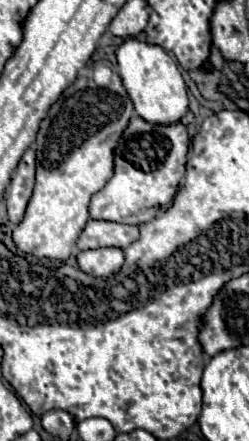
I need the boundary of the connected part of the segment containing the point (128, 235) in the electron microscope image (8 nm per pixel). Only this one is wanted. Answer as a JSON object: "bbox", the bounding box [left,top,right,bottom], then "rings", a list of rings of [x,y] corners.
{"bbox":[77,220,139,250],"rings":[[[89,220],[77,240],[77,248],[79,250],[103,248],[103,246],[127,248],[133,240],[137,240],[137,236],[139,236],[137,226],[127,226],[107,220]]]}

